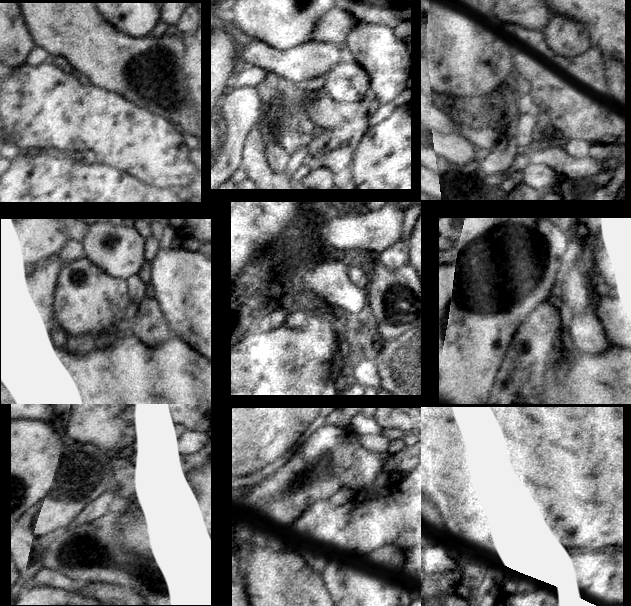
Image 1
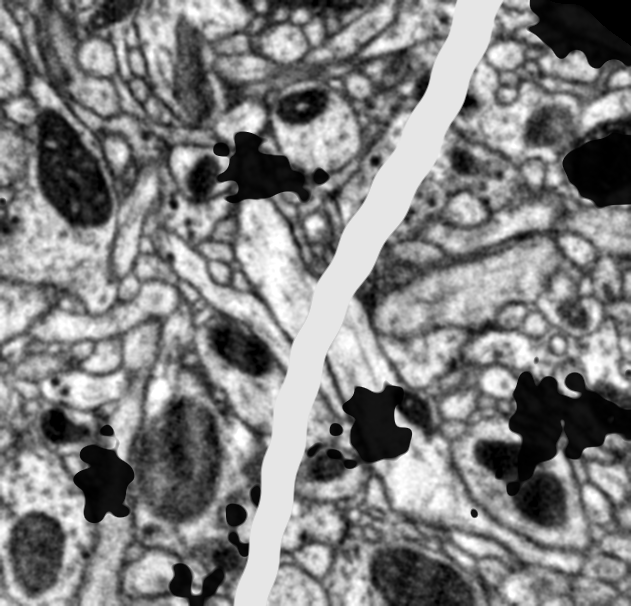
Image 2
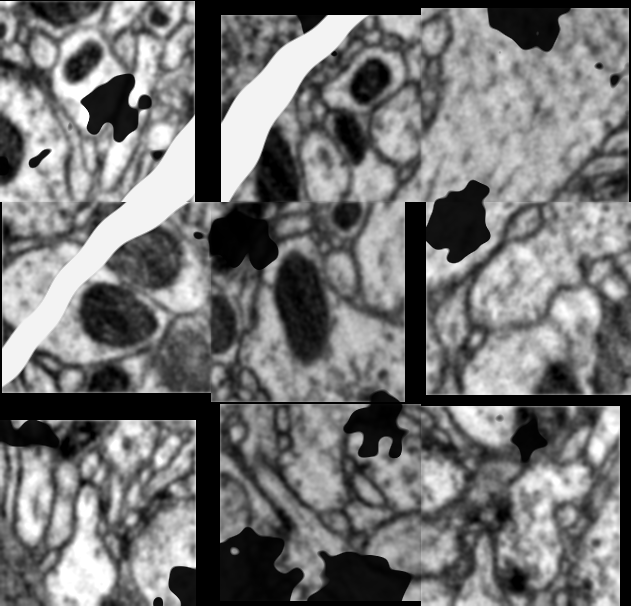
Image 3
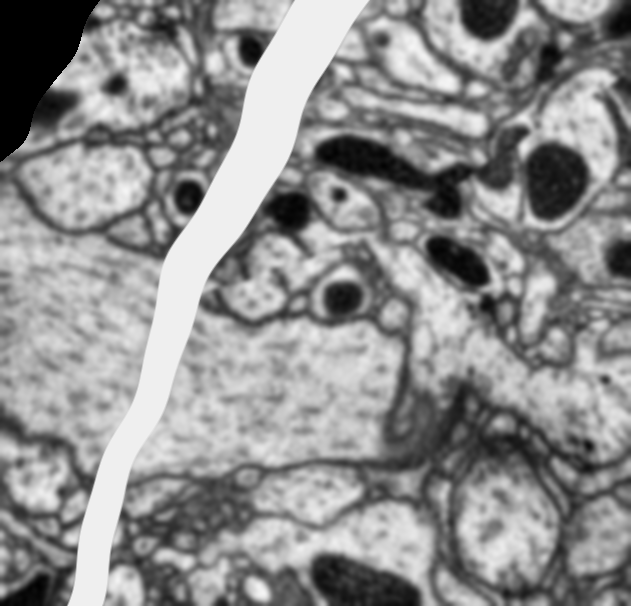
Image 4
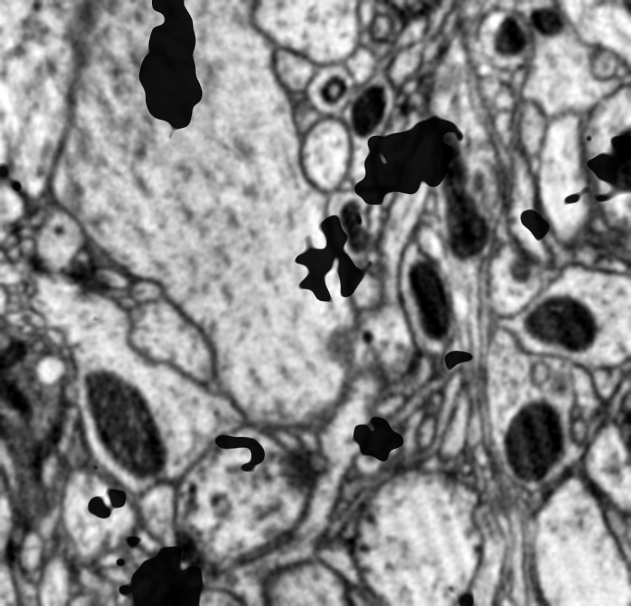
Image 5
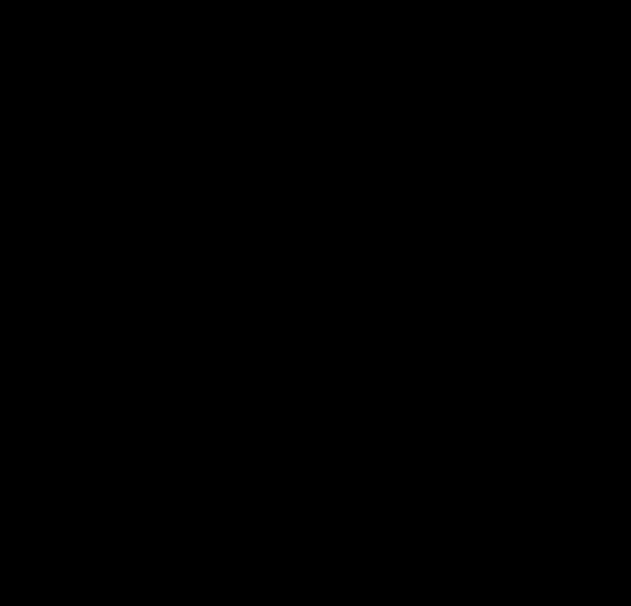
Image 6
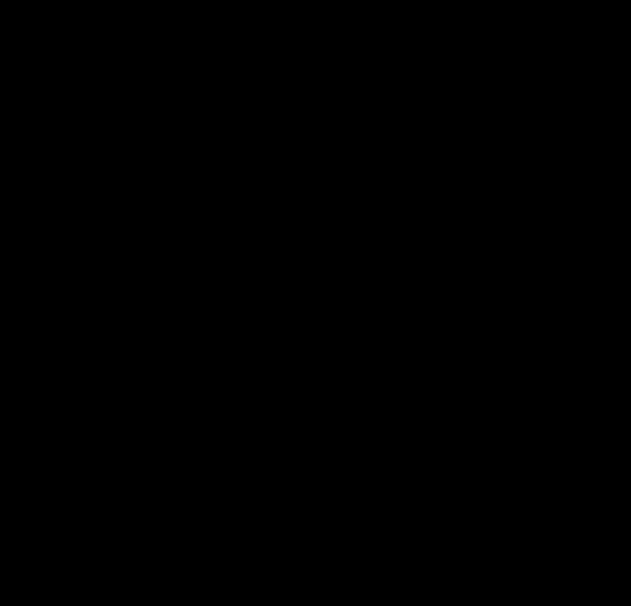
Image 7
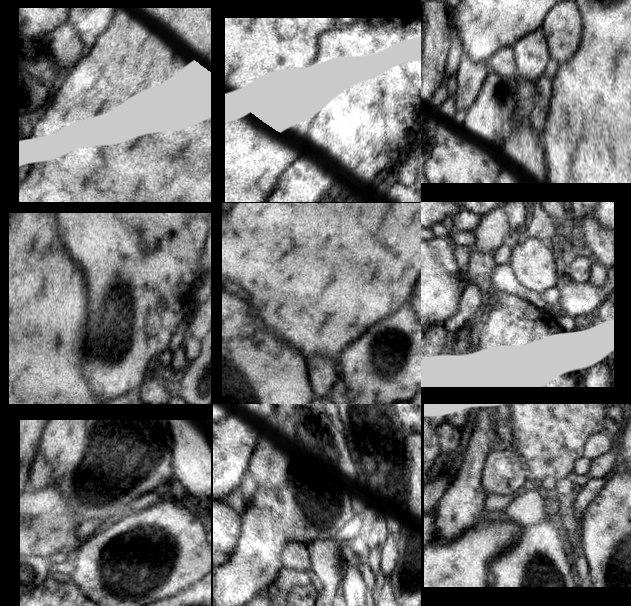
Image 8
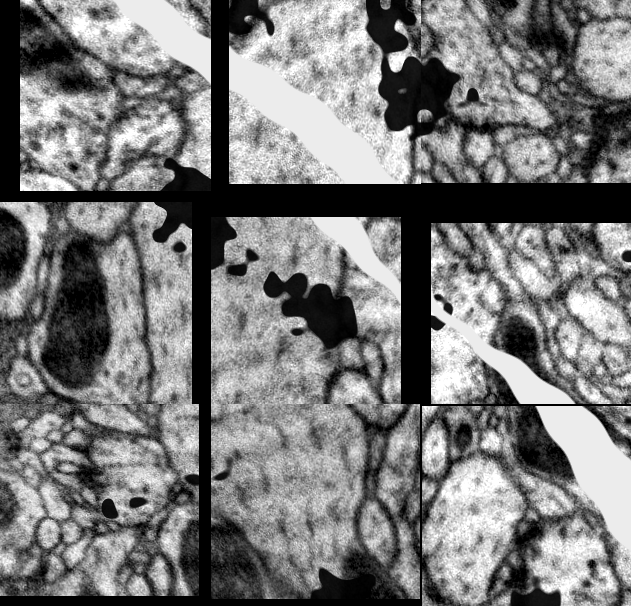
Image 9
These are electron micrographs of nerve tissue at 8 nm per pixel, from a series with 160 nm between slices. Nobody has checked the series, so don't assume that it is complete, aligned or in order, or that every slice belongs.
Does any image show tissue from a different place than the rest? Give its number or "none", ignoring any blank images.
2

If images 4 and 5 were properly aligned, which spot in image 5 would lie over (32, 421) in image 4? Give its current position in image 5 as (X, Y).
(34, 48)

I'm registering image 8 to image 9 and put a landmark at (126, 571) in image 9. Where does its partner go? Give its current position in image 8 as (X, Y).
(187, 361)

